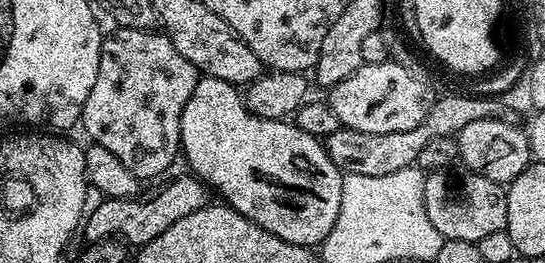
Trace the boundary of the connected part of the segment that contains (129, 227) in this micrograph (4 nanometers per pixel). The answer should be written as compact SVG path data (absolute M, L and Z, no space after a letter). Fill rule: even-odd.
M187 175L187 177L173 178L168 185L161 186L156 193L151 193L148 197L143 197L144 195L104 196L103 202L95 210L92 208L86 214L81 233L87 236L88 242L103 242L108 238L120 238L128 246L142 247L153 239L157 239L157 235L161 235L161 231L165 231L165 227L173 227L173 223L177 223L177 219L185 219L185 215L204 209L209 203L207 193L209 194L208 186L199 177Z

